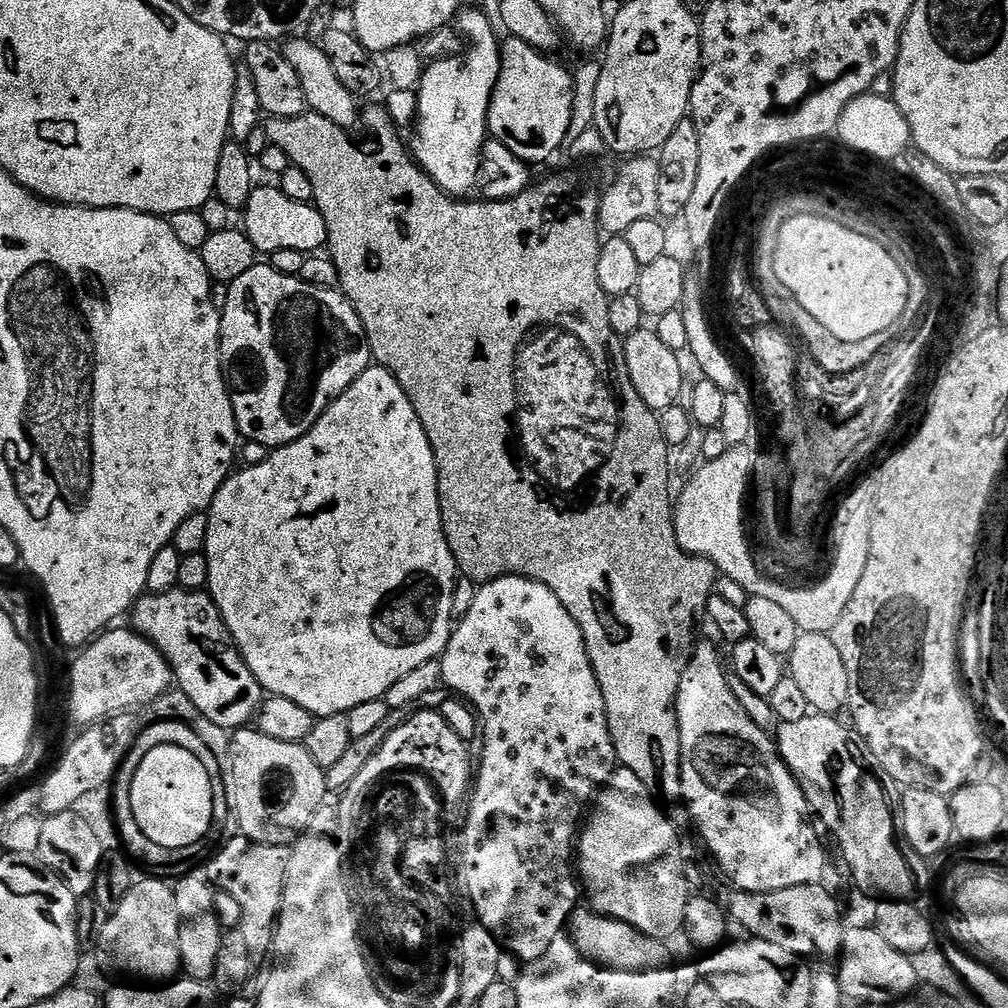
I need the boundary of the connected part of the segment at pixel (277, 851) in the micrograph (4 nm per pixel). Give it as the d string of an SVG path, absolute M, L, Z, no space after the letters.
M242 835L229 836L212 856L206 879L213 889L230 894L242 910L242 938L253 958L269 955L276 920L280 917L282 894L286 886L288 858L283 844L256 844Z

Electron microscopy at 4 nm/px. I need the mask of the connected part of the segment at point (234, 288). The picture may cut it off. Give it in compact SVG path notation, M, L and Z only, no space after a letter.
M257 262L250 270L246 270L246 274L242 274L242 278L229 285L229 298L220 313L220 365L224 367L224 381L228 383L228 392L232 395L236 425L245 441L253 440L254 443L261 444L264 450L275 450L302 438L312 429L314 422L322 418L329 404L337 400L372 363L372 351L362 322L343 292L336 288L319 288L306 283L299 276L287 276L274 270L268 262Z

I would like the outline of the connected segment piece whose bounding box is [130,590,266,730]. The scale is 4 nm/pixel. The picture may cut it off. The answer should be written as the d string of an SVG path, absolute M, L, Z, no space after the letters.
M173 590L145 594L131 609L131 627L168 659L178 688L194 702L199 715L227 730L243 728L260 711L266 693L246 666L207 591Z

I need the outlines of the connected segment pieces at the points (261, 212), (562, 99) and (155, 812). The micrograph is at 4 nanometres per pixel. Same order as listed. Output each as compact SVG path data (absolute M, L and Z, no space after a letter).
M278 186L272 188L253 187L250 198L242 210L242 230L254 242L257 253L271 254L278 250L298 250L305 254L316 254L328 243L326 222L315 204L294 202L286 198Z
M508 36L500 46L500 77L490 98L489 137L500 140L510 153L529 166L537 166L536 164L542 163L543 160L550 159L563 146L564 139L566 144L573 131L572 115L576 112L576 84L572 81L571 74L558 61L548 59L552 58L530 46L530 42L517 36Z
M172 744L149 747L127 785L126 804L132 808L137 829L146 834L150 842L170 850L195 849L196 843L214 828L212 815L218 806L217 789L201 757L193 752L191 747L180 748Z

